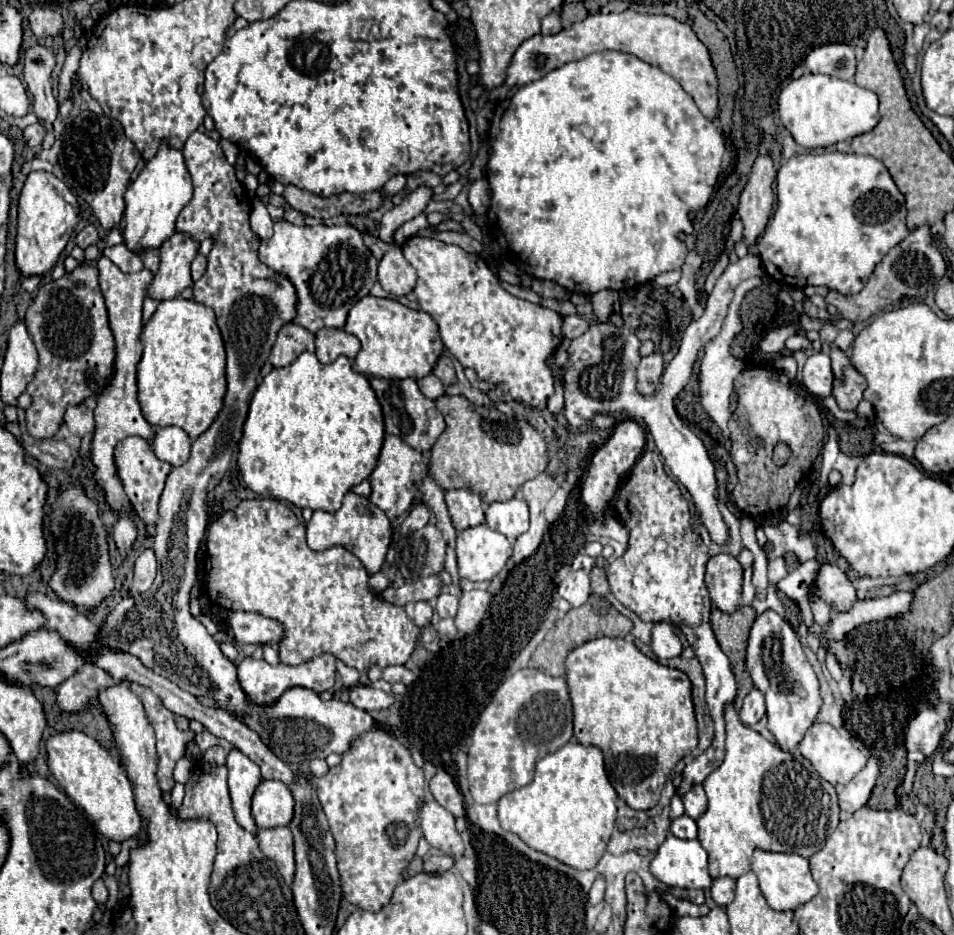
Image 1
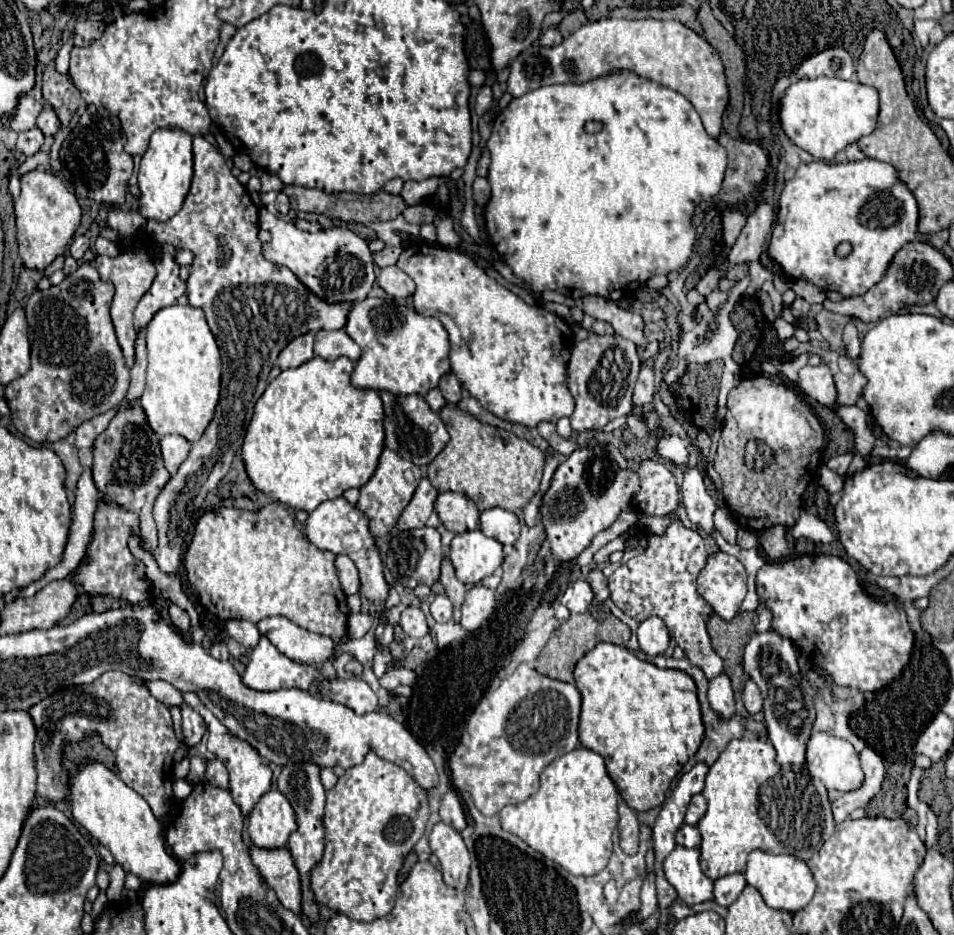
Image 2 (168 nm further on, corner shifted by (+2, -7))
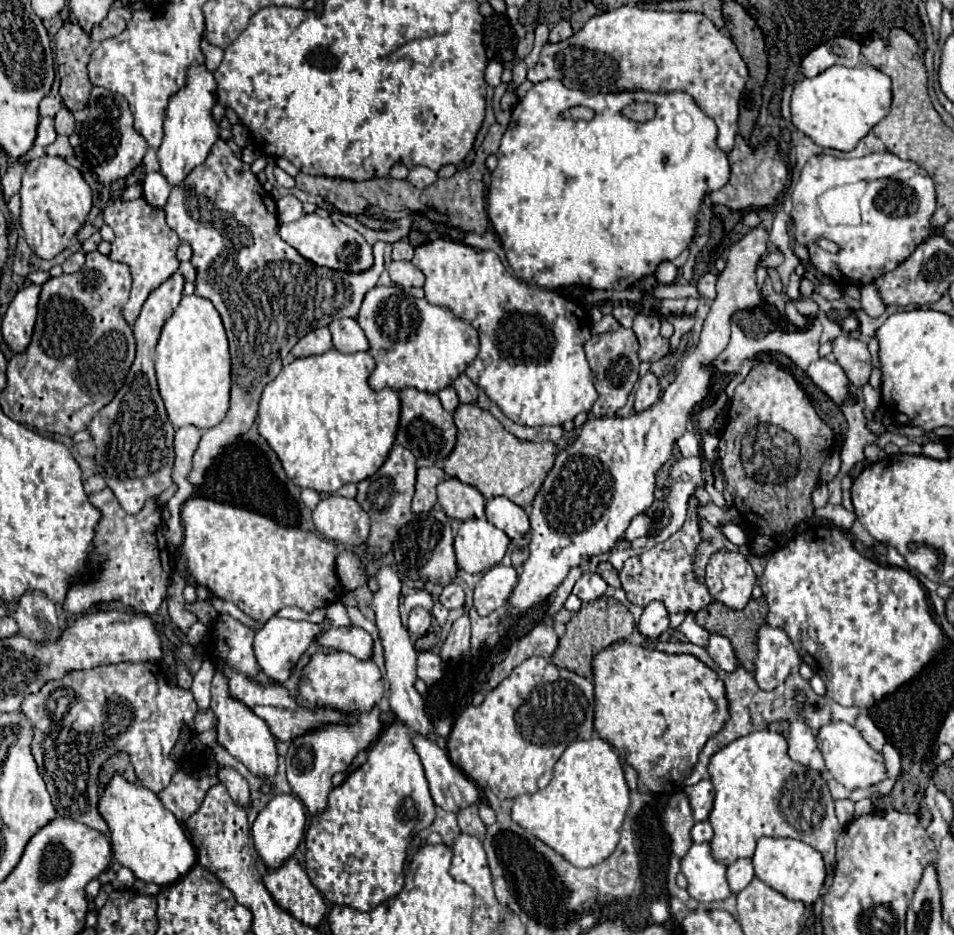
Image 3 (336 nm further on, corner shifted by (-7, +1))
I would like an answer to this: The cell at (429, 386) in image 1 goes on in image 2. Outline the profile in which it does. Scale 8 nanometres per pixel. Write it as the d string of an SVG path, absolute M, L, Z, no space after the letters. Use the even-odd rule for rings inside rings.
M432 389L432 391L428 391L428 393L424 395L424 399L426 399L426 403L430 405L430 409L436 411L436 413L446 405L446 399L442 397L440 389Z

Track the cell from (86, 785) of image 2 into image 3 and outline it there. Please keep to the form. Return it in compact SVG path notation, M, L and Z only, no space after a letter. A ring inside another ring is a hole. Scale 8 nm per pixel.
M115 773L99 795L97 809L109 825L113 857L123 867L129 867L137 879L157 885L171 885L185 877L197 863L195 847L187 839L175 815L163 807L157 793L141 783L131 783Z

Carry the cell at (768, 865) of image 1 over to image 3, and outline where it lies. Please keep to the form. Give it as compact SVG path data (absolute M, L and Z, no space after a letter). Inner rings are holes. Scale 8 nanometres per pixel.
M761 837L757 841L757 849L753 855L755 875L767 883L771 889L779 891L787 899L801 901L805 907L811 907L825 881L825 863L821 853L797 839L775 839L775 837Z

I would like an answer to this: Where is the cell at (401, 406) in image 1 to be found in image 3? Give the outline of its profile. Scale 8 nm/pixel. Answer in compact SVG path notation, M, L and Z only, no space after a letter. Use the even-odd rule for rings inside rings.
M401 389L401 419L397 429L397 443L407 447L415 457L419 467L443 465L443 459L453 451L457 439L457 427L453 423L453 415L443 409L441 401L433 393L423 393L417 389Z

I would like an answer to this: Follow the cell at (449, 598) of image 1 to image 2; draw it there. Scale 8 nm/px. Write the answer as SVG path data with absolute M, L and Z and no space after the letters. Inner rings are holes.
M436 595L434 601L430 603L430 613L438 623L446 623L452 619L452 603L446 599L446 595Z

